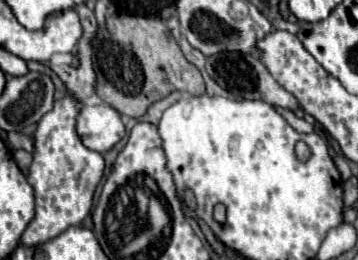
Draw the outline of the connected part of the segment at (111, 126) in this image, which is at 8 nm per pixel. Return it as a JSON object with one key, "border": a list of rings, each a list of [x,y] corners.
{"border":[[[108,104],[82,106],[76,128],[84,146],[102,154],[112,150],[126,136],[122,116]]]}

